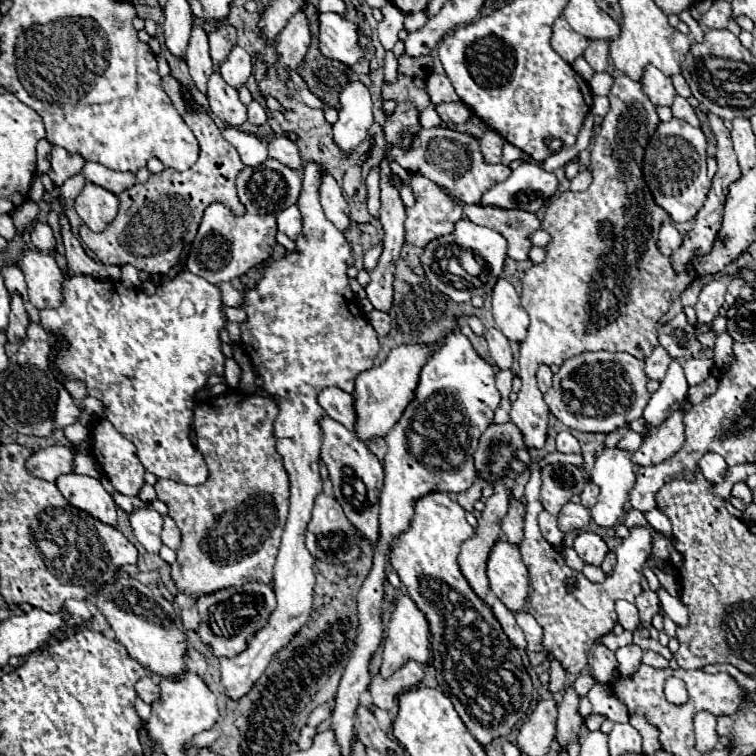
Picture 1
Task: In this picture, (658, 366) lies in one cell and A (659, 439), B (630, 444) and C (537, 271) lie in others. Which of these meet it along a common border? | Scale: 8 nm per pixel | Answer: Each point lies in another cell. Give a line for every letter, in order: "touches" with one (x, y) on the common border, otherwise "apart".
A: apart
B: apart
C: touches (651, 352)

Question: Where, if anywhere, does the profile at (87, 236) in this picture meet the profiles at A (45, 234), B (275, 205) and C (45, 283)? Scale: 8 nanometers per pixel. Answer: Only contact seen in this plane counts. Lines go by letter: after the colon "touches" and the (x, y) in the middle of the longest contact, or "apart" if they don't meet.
A: apart
B: touches (224, 206)
C: apart

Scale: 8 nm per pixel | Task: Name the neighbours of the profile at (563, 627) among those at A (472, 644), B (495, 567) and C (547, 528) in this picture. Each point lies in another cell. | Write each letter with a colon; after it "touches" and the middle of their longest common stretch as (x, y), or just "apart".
A: apart
B: touches (527, 573)
C: touches (542, 534)

